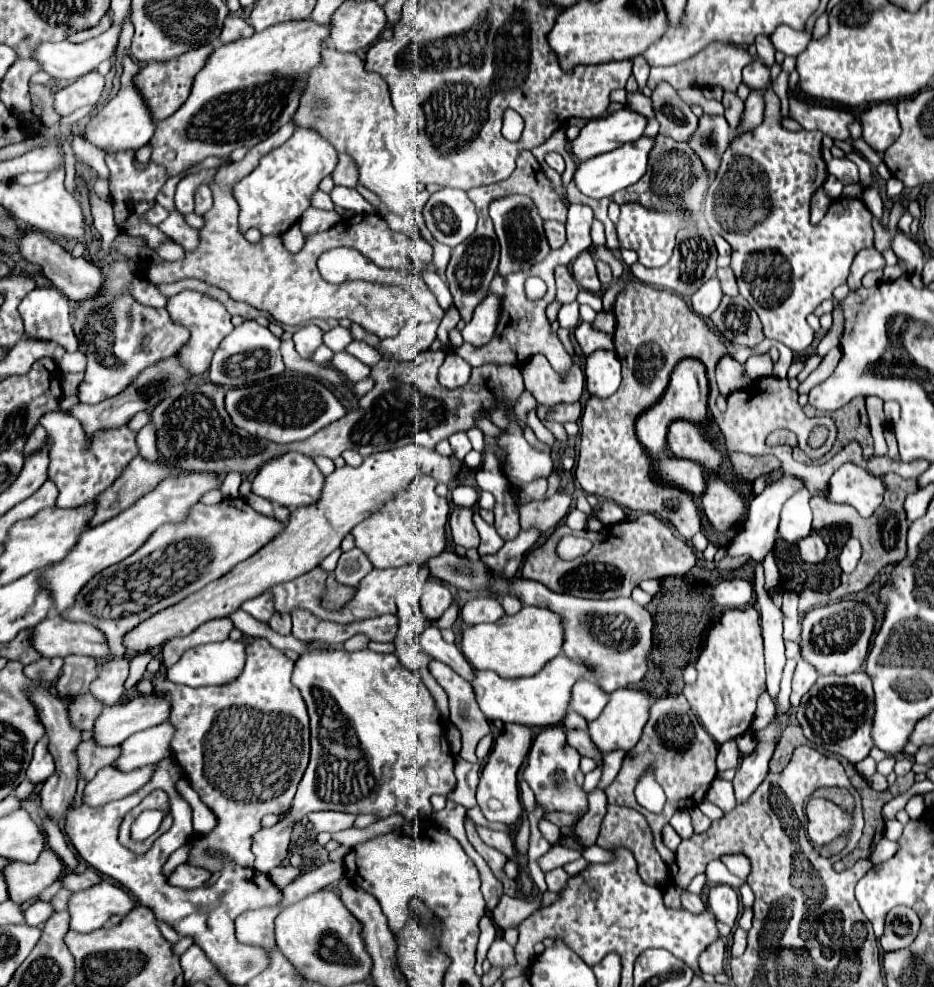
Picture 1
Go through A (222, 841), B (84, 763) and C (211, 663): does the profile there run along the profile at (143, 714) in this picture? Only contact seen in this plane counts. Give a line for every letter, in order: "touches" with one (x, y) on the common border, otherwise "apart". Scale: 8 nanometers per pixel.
A: touches (168, 703)
B: touches (103, 745)
C: apart

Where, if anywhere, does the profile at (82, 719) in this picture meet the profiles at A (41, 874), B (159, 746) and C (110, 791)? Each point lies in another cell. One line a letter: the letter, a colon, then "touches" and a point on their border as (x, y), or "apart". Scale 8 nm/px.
A: apart
B: apart
C: apart

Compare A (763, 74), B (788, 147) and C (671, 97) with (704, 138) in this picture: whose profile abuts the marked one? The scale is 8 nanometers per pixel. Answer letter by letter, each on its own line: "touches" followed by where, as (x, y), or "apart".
A: apart
B: touches (721, 158)
C: touches (694, 130)

